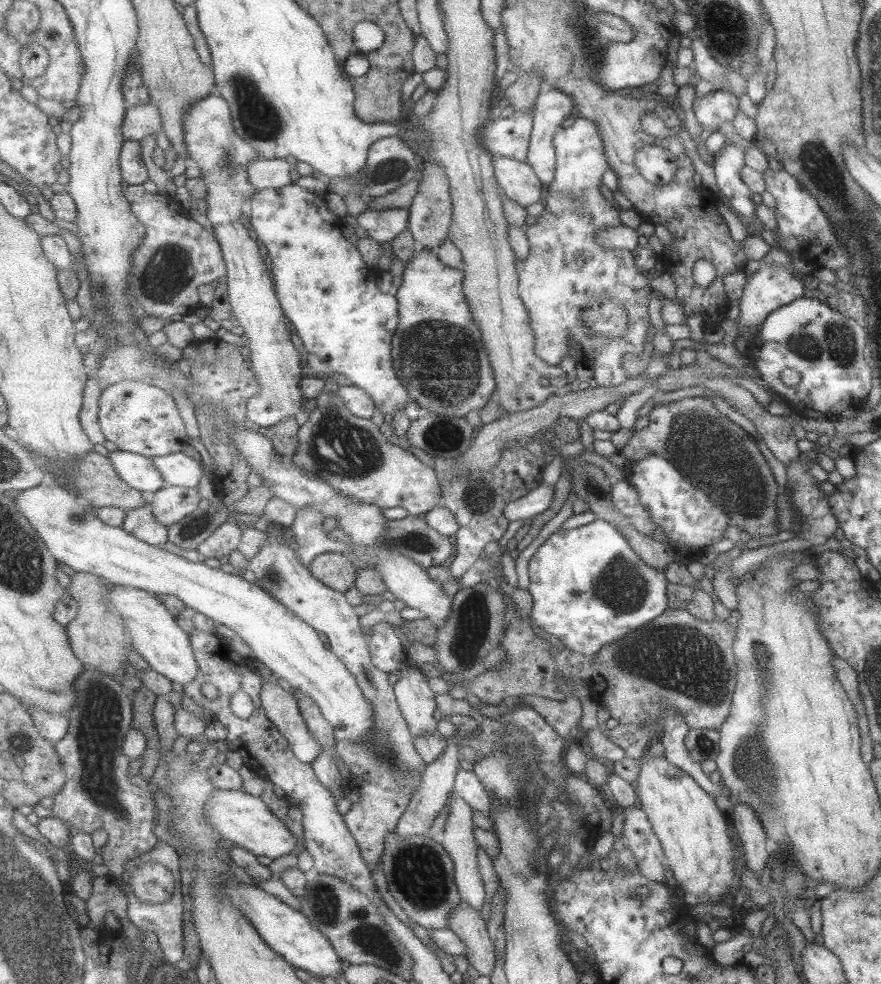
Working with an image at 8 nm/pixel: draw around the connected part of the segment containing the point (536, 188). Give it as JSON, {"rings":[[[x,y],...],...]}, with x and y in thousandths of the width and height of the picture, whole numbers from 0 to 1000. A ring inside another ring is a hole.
{"rings":[[[566,158],[561,159],[560,166],[566,188],[579,203],[596,210],[614,203],[614,199],[619,197],[614,193],[617,186],[611,181],[611,176],[603,167]]]}

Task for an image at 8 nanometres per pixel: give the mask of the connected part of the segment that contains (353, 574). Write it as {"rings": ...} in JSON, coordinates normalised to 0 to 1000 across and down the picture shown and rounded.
{"rings":[[[371,561],[358,567],[352,579],[369,595],[390,603],[404,597],[406,588],[407,579],[398,570],[392,563]]]}

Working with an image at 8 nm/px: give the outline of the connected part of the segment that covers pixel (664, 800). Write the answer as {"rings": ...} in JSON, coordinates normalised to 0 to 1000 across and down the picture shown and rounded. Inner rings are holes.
{"rings":[[[730,766],[725,771],[725,785],[719,795],[724,811],[723,817],[733,827],[743,850],[748,853],[754,866],[753,877],[762,884],[767,894],[767,905],[773,916],[782,921],[796,917],[815,917],[825,902],[832,902],[834,897],[832,868],[830,868],[832,858],[826,851],[824,830],[812,818],[809,810],[805,809],[780,785],[759,775],[754,767],[739,769]]]}

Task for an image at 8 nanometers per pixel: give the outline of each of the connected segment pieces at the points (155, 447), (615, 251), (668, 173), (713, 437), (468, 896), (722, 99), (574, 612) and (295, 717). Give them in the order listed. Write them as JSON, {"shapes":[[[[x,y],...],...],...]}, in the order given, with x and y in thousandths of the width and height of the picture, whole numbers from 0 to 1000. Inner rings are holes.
{"shapes":[[[[142,386],[116,398],[112,430],[121,447],[135,456],[176,464],[205,459],[215,451],[210,429],[199,404],[185,394],[160,386]]],[[[654,119],[649,129],[637,131],[630,137],[630,150],[632,150],[632,173],[628,186],[621,187],[620,207],[617,215],[610,222],[608,227],[597,233],[602,244],[603,256],[600,262],[587,261],[587,278],[589,278],[591,304],[596,306],[600,320],[603,320],[604,333],[606,333],[607,357],[612,363],[624,371],[639,368],[641,362],[648,362],[648,350],[659,354],[661,368],[674,377],[672,384],[680,392],[699,392],[709,385],[707,376],[707,360],[726,361],[730,350],[734,346],[737,322],[734,321],[734,299],[737,293],[732,280],[719,268],[714,255],[705,252],[682,252],[675,246],[675,235],[684,231],[696,231],[705,228],[700,213],[680,197],[678,187],[682,183],[684,173],[689,173],[688,155],[684,154],[684,142],[678,135],[677,129],[669,123]],[[673,302],[691,302],[707,308],[712,318],[713,335],[705,343],[687,346],[673,340],[664,331],[664,310]]],[[[733,146],[721,153],[721,171],[731,184],[755,188],[765,184],[767,167],[764,158],[748,147]]],[[[779,404],[753,411],[742,412],[736,419],[736,432],[721,436],[712,451],[703,458],[711,466],[725,468],[736,460],[749,463],[759,468],[784,493],[804,503],[807,511],[825,521],[829,532],[846,542],[844,549],[865,548],[882,543],[879,533],[882,525],[883,493],[877,487],[875,478],[866,462],[859,456],[858,448],[843,435],[832,431],[825,423],[821,423],[809,409],[800,404]]],[[[518,804],[512,805],[510,814],[507,815],[512,821],[510,832],[505,834],[503,843],[503,860],[507,863],[510,871],[516,875],[516,898],[519,898],[519,904],[523,909],[524,917],[535,919],[539,925],[548,925],[551,921],[551,913],[553,913],[553,907],[551,907],[551,896],[546,892],[546,882],[544,882],[544,874],[541,874],[541,855],[538,849],[539,837],[537,837],[537,823],[535,819],[527,813],[523,808]]],[[[813,91],[788,101],[785,111],[796,133],[810,135],[822,125],[831,125],[839,112],[839,103],[826,93]]],[[[674,527],[650,539],[630,540],[600,571],[602,597],[606,618],[602,624],[606,634],[632,647],[646,660],[673,672],[684,654],[707,648],[709,644],[734,634],[758,617],[755,605],[757,588],[753,581],[739,578],[715,557],[711,547],[684,528]]],[[[299,692],[297,714],[303,728],[329,752],[330,760],[339,772],[354,777],[364,768],[367,760],[348,740],[337,708],[316,695]]]]}

